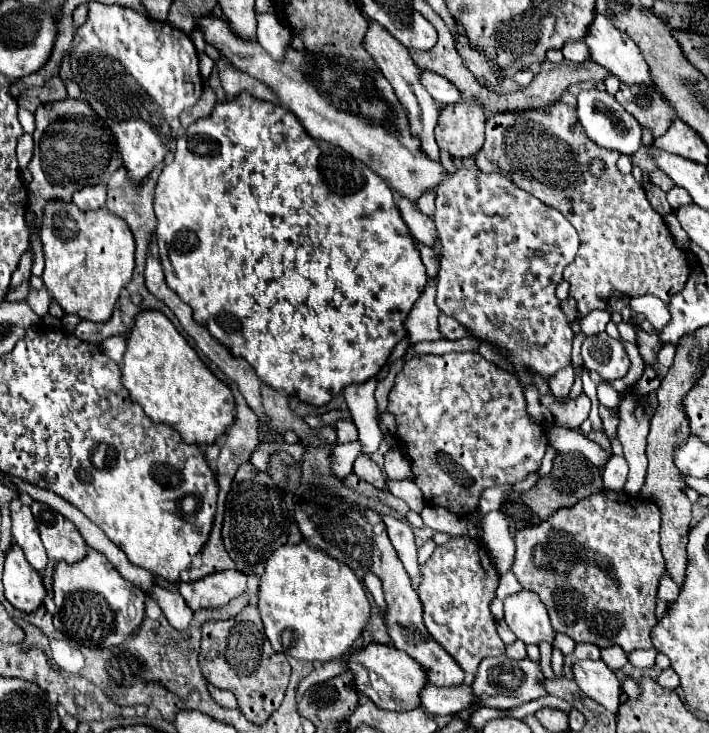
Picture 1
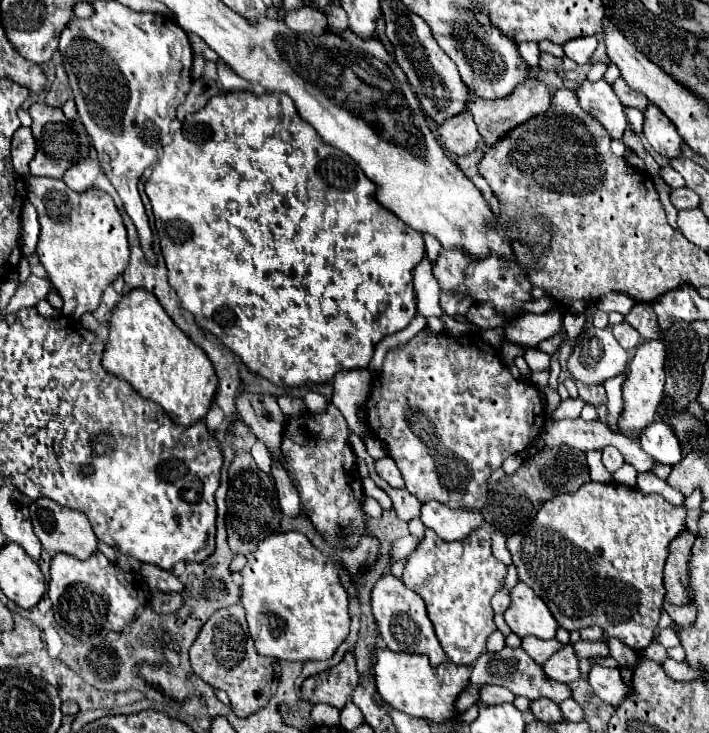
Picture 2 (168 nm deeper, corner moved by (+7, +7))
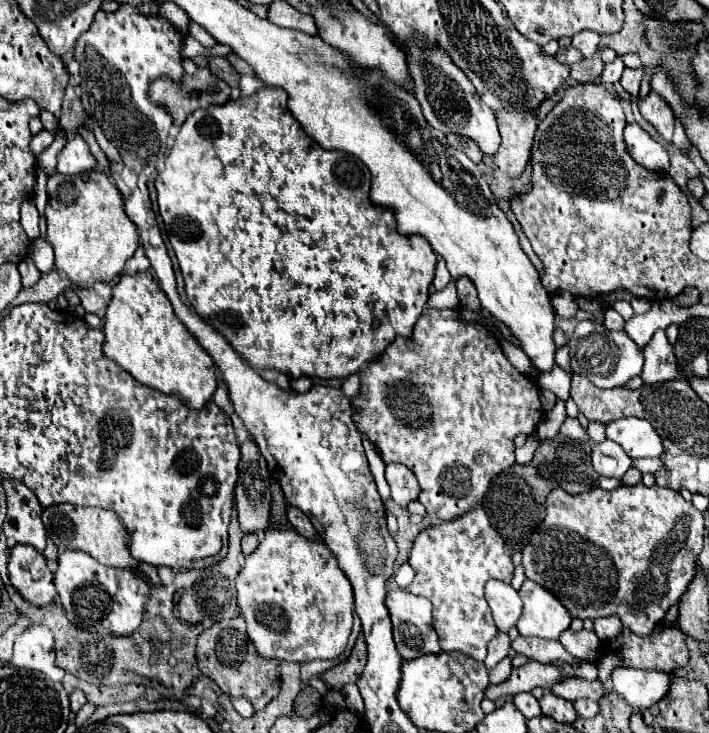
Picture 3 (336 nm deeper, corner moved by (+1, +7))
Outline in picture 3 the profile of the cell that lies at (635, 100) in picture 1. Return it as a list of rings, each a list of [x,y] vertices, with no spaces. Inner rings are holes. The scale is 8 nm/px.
[[[626,68],[622,78],[620,78],[620,84],[622,88],[630,94],[630,96],[638,96],[638,90],[640,90],[640,82],[642,82],[642,76],[644,76],[644,68],[636,68],[636,70],[630,70]]]

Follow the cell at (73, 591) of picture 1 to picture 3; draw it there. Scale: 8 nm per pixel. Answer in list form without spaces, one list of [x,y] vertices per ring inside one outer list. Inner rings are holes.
[[[64,550],[60,554],[54,586],[72,624],[80,628],[108,630],[116,636],[128,636],[140,626],[144,604],[150,598],[148,584],[130,568],[110,568],[98,564],[92,556],[78,550]]]

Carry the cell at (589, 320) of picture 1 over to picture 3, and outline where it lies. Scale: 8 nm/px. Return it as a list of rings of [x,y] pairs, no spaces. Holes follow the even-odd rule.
[[[606,308],[606,312],[604,312],[604,326],[608,330],[620,330],[620,328],[624,328],[624,320],[614,308]]]

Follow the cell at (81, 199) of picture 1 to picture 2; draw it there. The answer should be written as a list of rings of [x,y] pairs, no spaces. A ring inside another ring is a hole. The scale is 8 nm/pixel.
[[[86,158],[86,160],[78,160],[76,164],[72,164],[68,168],[68,172],[64,172],[62,180],[74,192],[84,192],[86,188],[90,188],[94,184],[94,178],[98,174],[100,174],[100,164],[92,158]]]

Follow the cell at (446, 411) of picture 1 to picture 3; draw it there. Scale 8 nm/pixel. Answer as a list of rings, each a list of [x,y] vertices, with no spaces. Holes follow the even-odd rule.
[[[424,310],[422,316],[418,318],[416,326],[414,326],[414,334],[410,338],[400,338],[398,336],[384,350],[382,356],[378,356],[372,362],[366,362],[360,368],[360,380],[362,380],[360,396],[352,402],[352,406],[354,406],[354,422],[356,422],[358,430],[362,434],[366,434],[374,442],[378,454],[382,456],[382,460],[386,464],[398,462],[398,464],[408,466],[414,472],[414,476],[418,478],[418,484],[420,484],[420,496],[418,496],[418,500],[424,504],[424,508],[426,508],[428,516],[432,518],[432,522],[450,522],[450,520],[454,520],[454,518],[458,518],[458,516],[474,510],[476,506],[480,506],[482,500],[484,500],[484,496],[486,496],[486,492],[488,492],[488,486],[490,486],[492,478],[514,464],[514,442],[512,440],[518,434],[526,434],[526,436],[534,434],[536,428],[538,428],[538,422],[544,416],[544,410],[542,410],[542,404],[540,404],[538,386],[534,384],[534,380],[528,378],[528,376],[524,376],[522,372],[518,372],[506,360],[506,356],[502,354],[500,342],[496,340],[496,336],[490,330],[486,330],[482,324],[460,320],[454,310]]]

